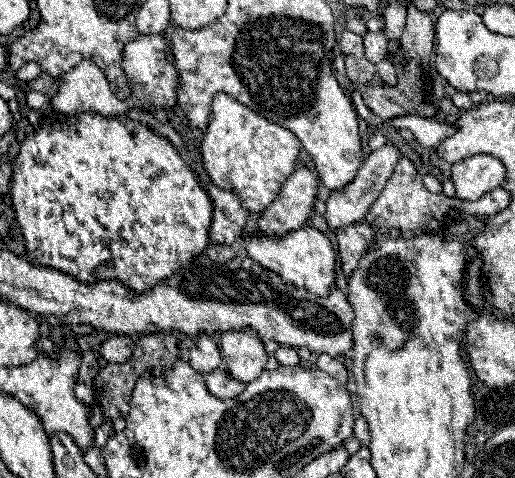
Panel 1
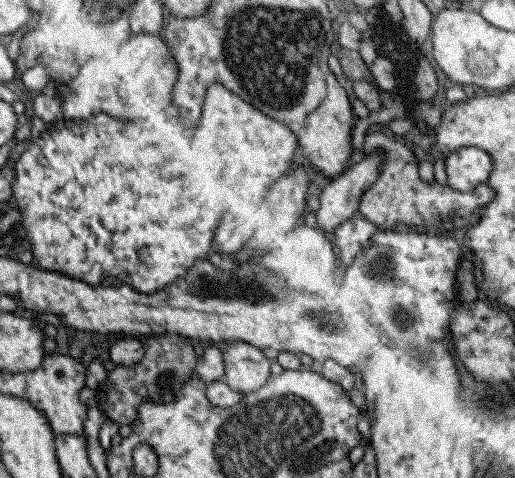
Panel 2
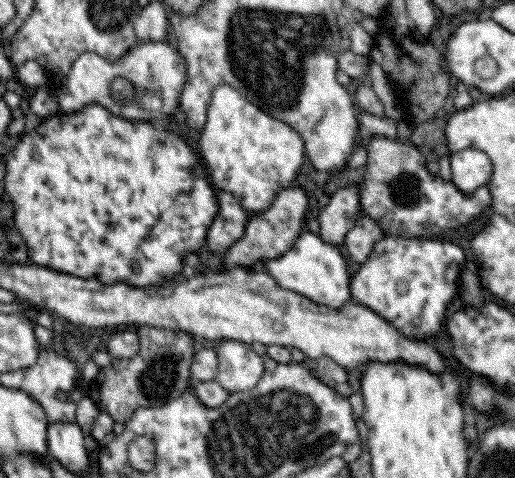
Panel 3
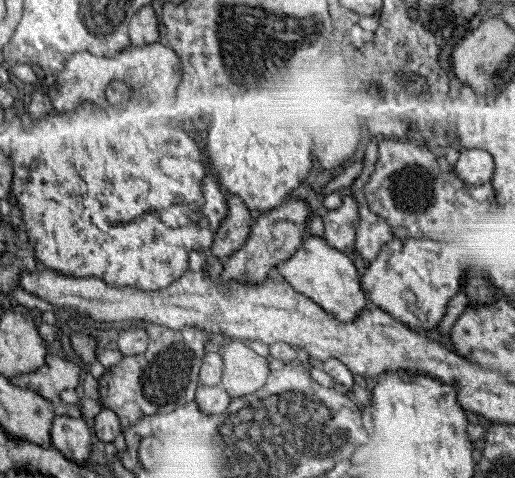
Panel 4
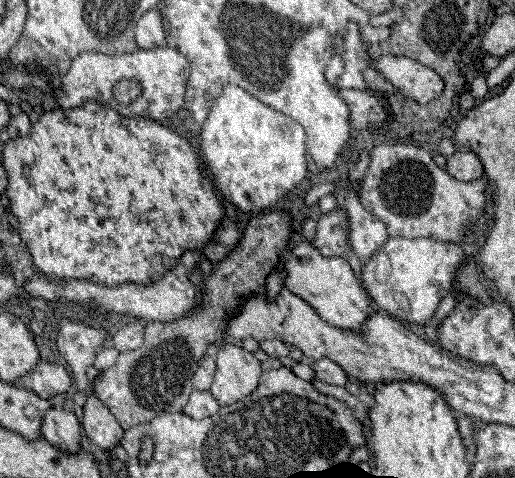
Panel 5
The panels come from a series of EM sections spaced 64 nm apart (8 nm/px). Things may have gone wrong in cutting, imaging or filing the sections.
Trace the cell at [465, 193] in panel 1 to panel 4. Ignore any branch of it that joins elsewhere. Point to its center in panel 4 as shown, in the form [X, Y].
[475, 166]

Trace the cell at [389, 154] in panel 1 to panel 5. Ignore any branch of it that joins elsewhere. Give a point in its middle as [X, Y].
[332, 240]

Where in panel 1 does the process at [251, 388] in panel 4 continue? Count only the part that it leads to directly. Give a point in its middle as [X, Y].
[242, 354]

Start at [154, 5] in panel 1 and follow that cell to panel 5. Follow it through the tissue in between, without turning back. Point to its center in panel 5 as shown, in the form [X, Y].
[151, 34]

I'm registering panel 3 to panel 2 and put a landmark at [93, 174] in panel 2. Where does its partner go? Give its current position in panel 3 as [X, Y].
[87, 169]

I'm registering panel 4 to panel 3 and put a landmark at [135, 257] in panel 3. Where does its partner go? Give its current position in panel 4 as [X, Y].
[142, 257]

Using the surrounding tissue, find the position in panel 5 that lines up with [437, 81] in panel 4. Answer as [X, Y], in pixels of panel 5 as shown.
[444, 80]

